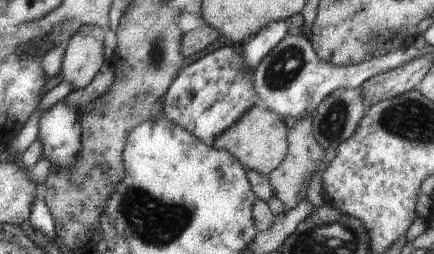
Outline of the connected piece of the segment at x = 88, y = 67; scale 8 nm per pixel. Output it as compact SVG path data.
M82 25L72 36L63 39L66 47L61 61L59 75L68 81L74 89L85 87L97 75L104 62L102 56L102 39L95 39L91 33L92 25Z

